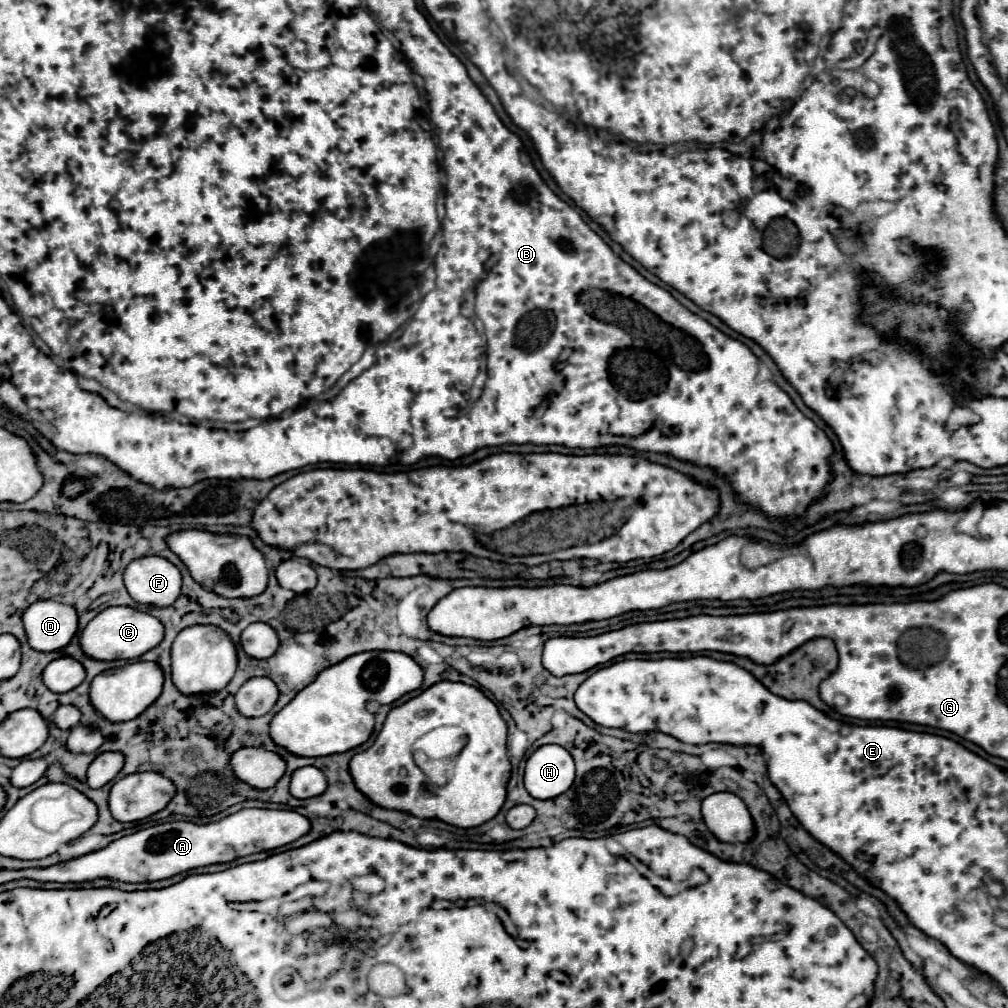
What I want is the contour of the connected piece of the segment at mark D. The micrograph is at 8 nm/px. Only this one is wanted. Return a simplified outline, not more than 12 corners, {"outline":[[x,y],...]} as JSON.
{"outline":[[37,601],[23,613],[27,643],[57,651],[77,631],[73,607]]}

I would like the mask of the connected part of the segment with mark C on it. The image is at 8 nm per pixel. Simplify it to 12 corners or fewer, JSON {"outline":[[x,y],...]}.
{"outline":[[107,607],[79,635],[95,661],[137,659],[163,625],[131,607]]}

